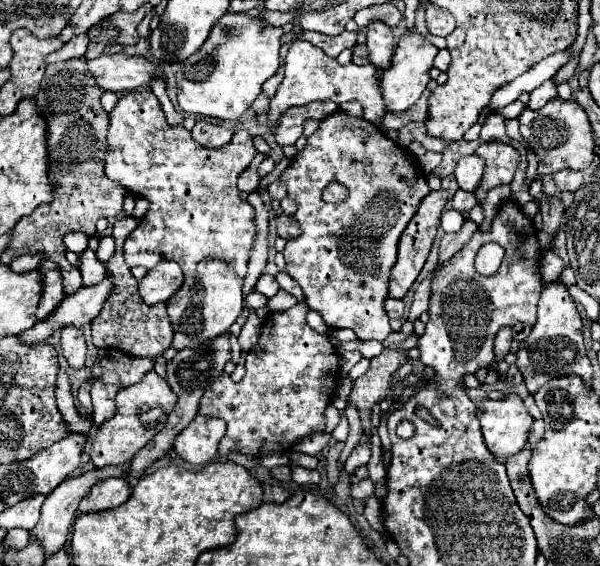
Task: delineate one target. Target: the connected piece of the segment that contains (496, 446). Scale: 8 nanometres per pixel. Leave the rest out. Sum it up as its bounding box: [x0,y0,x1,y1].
[477,394,533,460]

